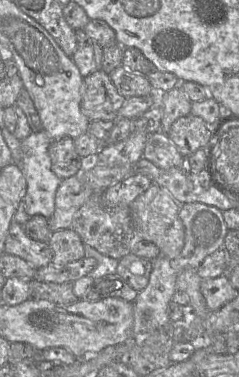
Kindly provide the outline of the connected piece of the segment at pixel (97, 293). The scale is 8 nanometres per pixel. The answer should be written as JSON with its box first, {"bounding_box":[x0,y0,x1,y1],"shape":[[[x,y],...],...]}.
{"bounding_box":[83,274,138,303],"shape":[[[117,274],[94,279],[83,299],[97,302],[106,298],[120,298],[133,303],[138,292]]]}

